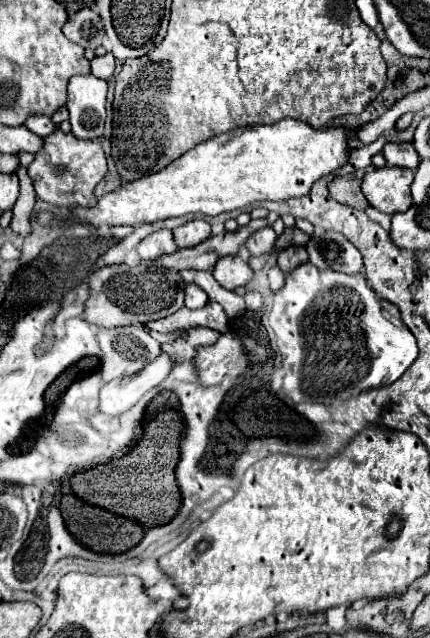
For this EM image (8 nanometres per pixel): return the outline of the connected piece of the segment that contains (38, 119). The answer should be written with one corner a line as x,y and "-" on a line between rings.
32,116
24,122
24,126
28,126
28,130
32,130
34,134
38,134
40,138
46,138
48,134
52,134
56,130
56,126
52,124
50,118
46,116

